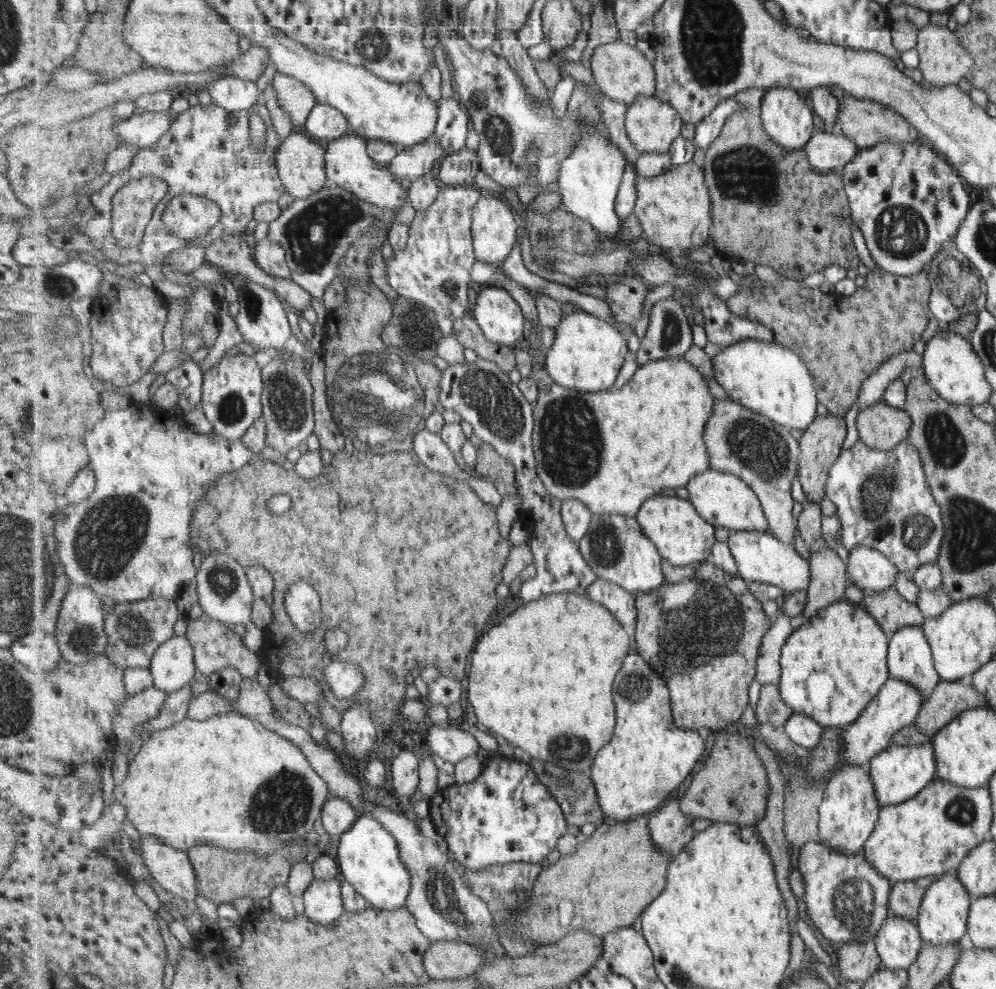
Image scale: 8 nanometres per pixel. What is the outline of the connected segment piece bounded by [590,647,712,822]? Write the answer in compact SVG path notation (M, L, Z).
M636 647L629 651L623 661L623 668L617 674L615 682L615 702L617 702L617 734L613 736L609 746L604 746L597 753L590 772L594 780L601 810L608 821L627 821L640 815L654 814L667 802L669 794L677 790L695 770L697 762L711 745L711 735L697 729L677 728L671 714L671 694L667 682L643 658Z

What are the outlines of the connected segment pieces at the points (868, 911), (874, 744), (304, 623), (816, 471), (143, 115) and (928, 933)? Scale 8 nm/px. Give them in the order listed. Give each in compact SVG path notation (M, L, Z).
M817 840L803 846L798 868L805 880L807 912L823 937L831 944L845 946L869 942L869 938L876 938L877 930L880 930L879 924L884 924L885 914L888 913L887 894L891 893L887 879L877 874L877 869L865 858L863 852L857 856L845 856L839 850L833 850L828 845L823 846Z
M888 678L884 682L877 696L872 700L862 715L852 724L847 726L844 732L844 748L842 748L842 758L840 766L846 765L869 765L870 760L877 756L890 744L890 738L899 729L903 729L914 720L922 702L922 694L909 683L901 679Z
M310 582L292 584L286 591L285 606L291 621L302 630L303 636L308 636L309 632L321 626L321 598Z
M827 413L819 416L800 437L799 480L806 496L806 502L821 504L821 500L825 498L829 472L840 457L845 436L847 436L847 422L845 422L844 417Z
M186 87L169 90L173 96L171 108L163 112L146 110L136 111L126 120L117 120L114 124L115 135L119 135L126 144L148 147L155 145L171 128L174 118L189 106Z
M950 871L937 877L926 890L923 900L920 902L919 913L914 919L920 933L920 944L931 946L955 946L965 941L965 920L967 920L967 908L969 906L968 890L961 886L954 872Z

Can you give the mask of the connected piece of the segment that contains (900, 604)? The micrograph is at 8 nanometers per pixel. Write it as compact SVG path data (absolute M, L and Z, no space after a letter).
M893 586L885 590L866 592L862 605L889 636L901 627L919 626L924 621L917 612L916 603L906 601Z

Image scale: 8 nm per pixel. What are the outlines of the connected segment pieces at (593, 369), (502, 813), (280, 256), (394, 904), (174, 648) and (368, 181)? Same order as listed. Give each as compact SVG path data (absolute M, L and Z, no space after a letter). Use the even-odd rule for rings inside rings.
M576 310L557 325L554 343L547 352L546 368L553 381L565 388L597 393L611 388L629 358L627 335L597 315Z
M491 752L489 760L484 764L481 776L475 782L453 783L443 789L443 802L439 814L431 814L437 824L441 837L449 844L460 865L470 870L483 870L495 865L507 865L515 862L541 864L562 843L567 834L568 822L557 799L549 792L548 786L541 782L531 763L523 763L518 759L509 759Z
M272 238L252 241L254 259L261 268L264 268L274 277L291 280L292 272L286 259L286 250Z
M359 815L352 830L338 836L336 860L340 878L351 885L377 909L395 910L405 907L413 888L413 876L401 861L397 839L375 816Z
M187 633L170 638L152 658L150 669L154 676L154 686L167 694L183 688L197 674L196 650Z
M350 132L344 137L332 140L326 146L326 174L337 185L356 194L360 199L376 204L378 209L396 209L401 211L405 204L409 204L407 187L405 183L395 180L390 166L376 164L368 153L369 141Z

